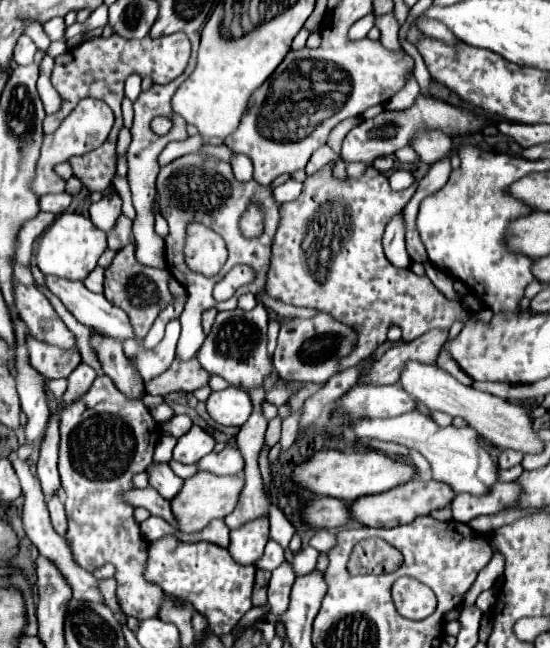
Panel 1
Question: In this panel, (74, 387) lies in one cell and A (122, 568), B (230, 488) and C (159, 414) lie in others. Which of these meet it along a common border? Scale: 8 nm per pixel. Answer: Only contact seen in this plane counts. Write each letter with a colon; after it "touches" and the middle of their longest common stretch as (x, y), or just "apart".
A: touches (81, 397)
B: apart
C: apart

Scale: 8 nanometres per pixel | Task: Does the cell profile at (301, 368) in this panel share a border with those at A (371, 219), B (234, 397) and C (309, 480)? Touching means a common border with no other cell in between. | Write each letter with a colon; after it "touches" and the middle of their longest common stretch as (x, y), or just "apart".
A: touches (347, 326)
B: apart
C: apart

